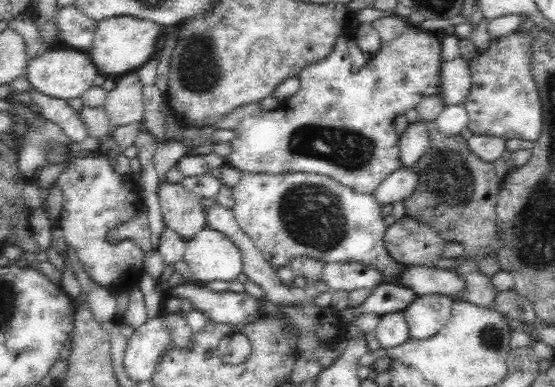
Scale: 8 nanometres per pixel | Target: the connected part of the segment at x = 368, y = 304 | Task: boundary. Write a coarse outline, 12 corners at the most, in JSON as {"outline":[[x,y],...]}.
{"outline":[[385,280],[362,305],[340,313],[381,317],[403,312],[416,296],[411,288]]}

